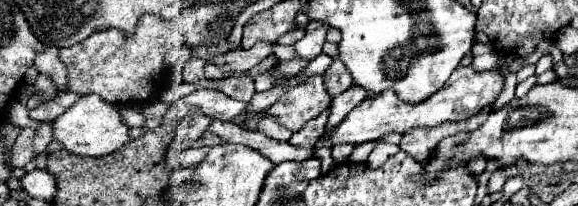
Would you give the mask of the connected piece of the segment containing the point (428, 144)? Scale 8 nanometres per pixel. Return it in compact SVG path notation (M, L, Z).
M485 106L481 112L477 112L471 118L465 120L457 120L457 122L445 122L445 124L437 124L433 128L411 128L409 132L403 134L403 140L399 144L401 150L405 150L407 154L411 154L419 164L429 164L429 158L433 156L433 150L439 146L439 142L447 136L459 134L459 132L473 132L477 130L489 116L491 108Z

